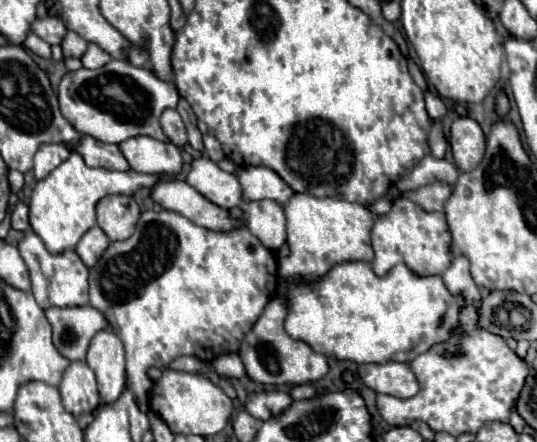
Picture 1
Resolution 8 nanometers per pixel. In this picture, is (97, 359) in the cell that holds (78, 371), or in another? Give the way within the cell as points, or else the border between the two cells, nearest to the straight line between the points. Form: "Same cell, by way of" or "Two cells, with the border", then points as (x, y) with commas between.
Two cells, with the border (85, 360), (86, 363), (89, 365), (89, 368), (92, 368), (93, 372), (95, 373), (96, 381), (98, 384), (99, 396), (102, 400), (102, 403)

